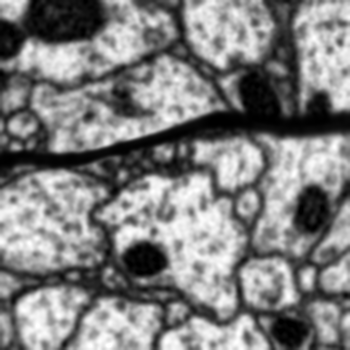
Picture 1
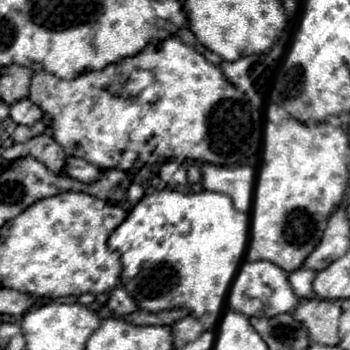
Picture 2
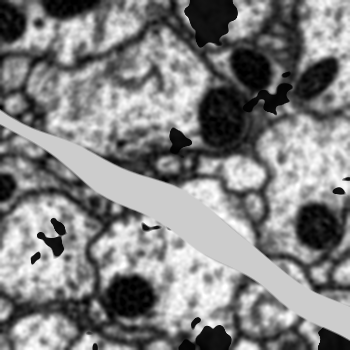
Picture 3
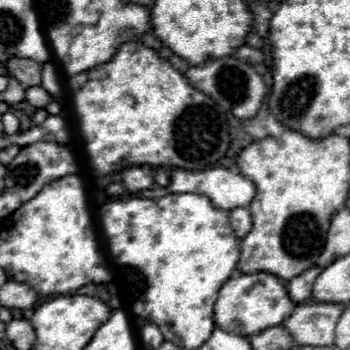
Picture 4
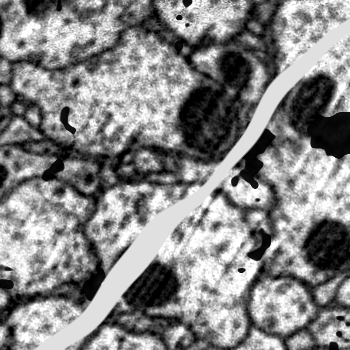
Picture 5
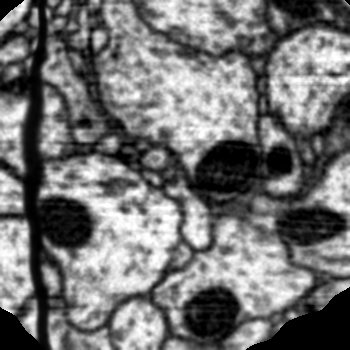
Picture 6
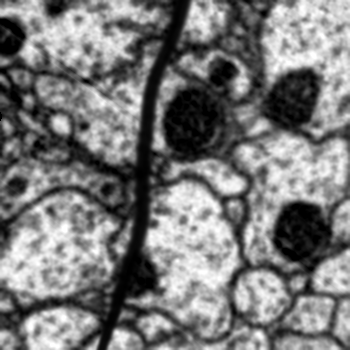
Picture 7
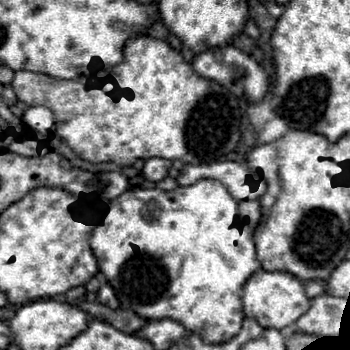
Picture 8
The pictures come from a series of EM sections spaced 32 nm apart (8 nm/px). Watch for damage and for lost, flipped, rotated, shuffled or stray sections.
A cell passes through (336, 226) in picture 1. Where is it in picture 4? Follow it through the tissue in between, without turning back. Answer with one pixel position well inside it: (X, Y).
(344, 237)

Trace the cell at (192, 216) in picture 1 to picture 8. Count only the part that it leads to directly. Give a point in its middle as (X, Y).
(184, 252)

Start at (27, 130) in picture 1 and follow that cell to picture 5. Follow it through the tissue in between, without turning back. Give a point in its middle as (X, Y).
(6, 97)

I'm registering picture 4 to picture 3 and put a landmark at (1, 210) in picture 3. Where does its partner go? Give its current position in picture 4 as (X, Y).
(22, 199)

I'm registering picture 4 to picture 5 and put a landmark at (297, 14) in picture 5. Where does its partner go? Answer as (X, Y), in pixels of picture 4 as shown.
(291, 23)

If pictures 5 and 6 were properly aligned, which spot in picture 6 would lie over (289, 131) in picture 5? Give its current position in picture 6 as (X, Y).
(273, 225)

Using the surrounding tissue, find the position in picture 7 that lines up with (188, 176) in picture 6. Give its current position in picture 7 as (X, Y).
(173, 156)

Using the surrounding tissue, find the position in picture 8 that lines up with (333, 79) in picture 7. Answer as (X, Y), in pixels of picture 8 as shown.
(346, 80)

